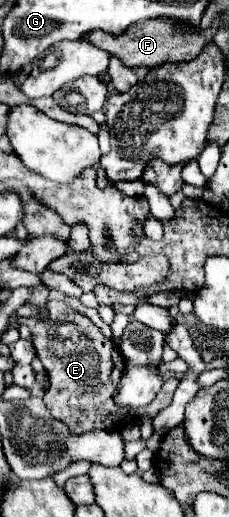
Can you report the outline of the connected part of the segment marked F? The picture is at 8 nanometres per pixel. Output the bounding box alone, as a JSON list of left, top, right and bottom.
[87,20,211,68]

